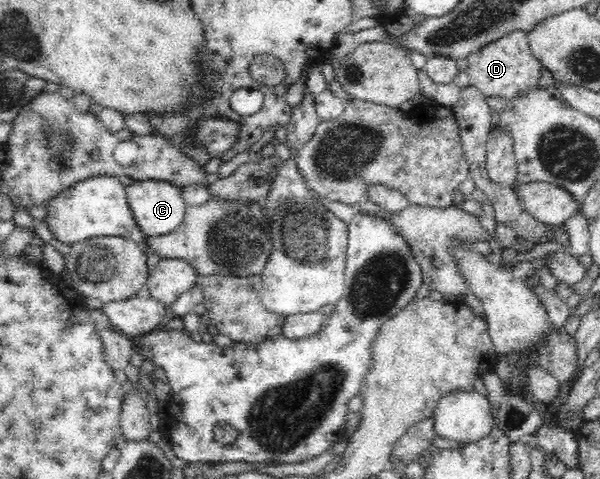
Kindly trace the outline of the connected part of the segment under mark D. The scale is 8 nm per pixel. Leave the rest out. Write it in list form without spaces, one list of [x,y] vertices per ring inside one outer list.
[[[512,31],[467,56],[466,72],[470,83],[481,90],[484,96],[501,95],[506,100],[538,84],[543,64],[533,55],[529,47],[529,34],[526,31]]]

